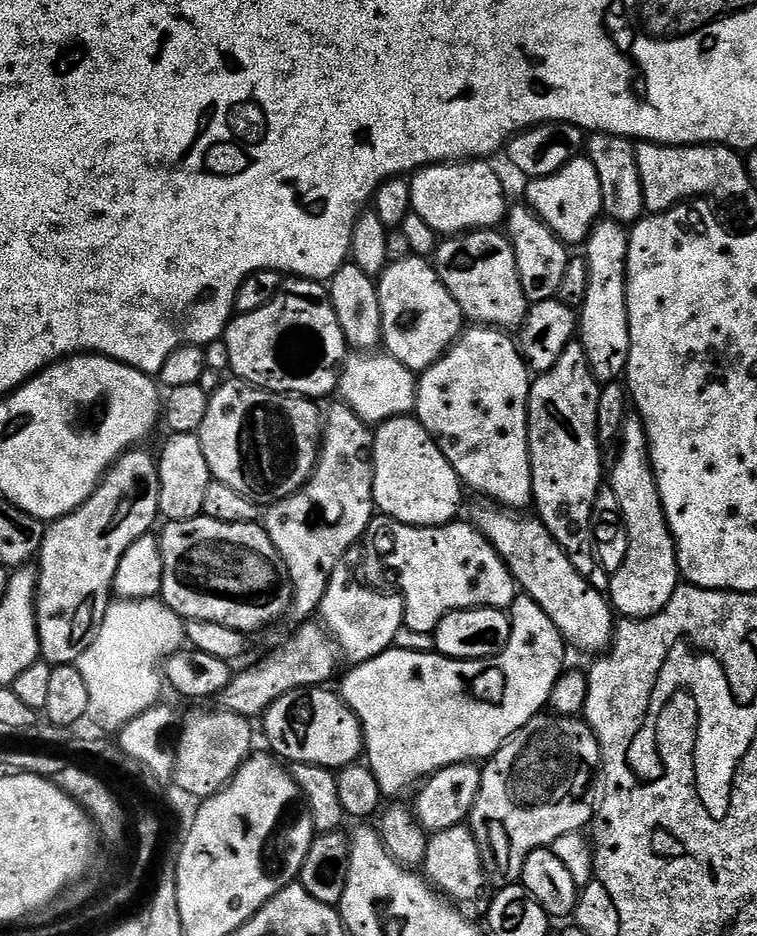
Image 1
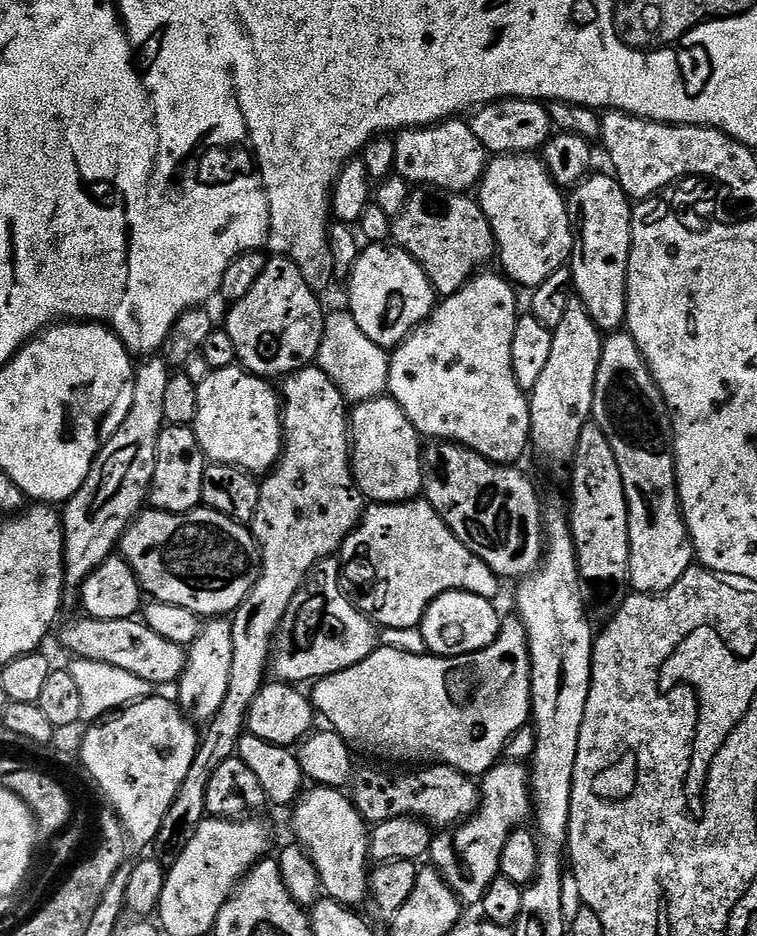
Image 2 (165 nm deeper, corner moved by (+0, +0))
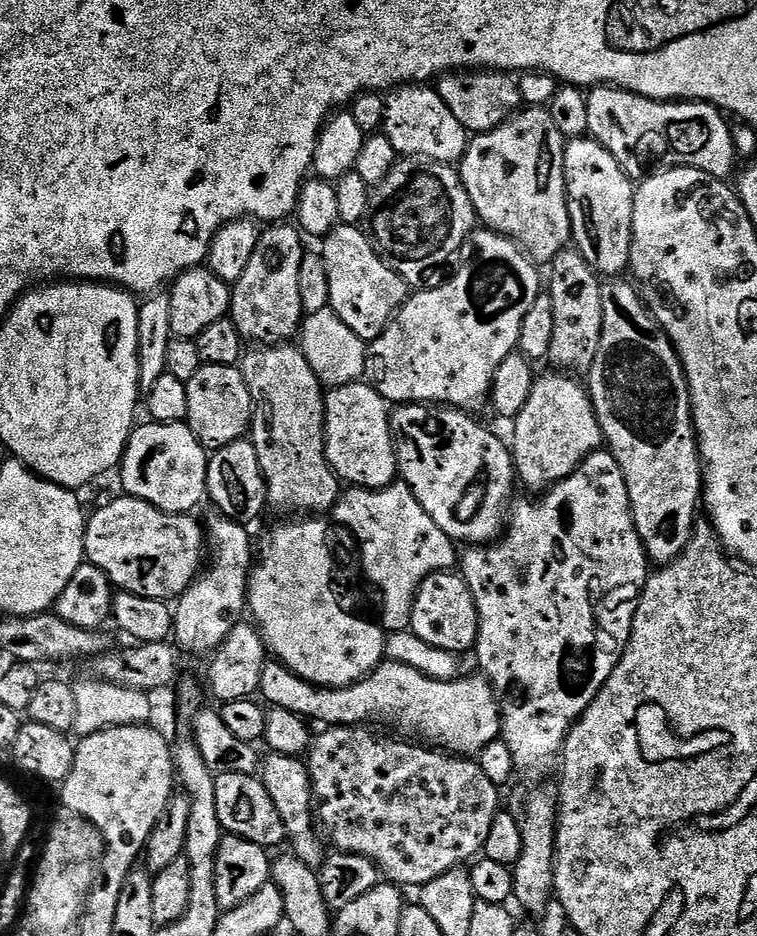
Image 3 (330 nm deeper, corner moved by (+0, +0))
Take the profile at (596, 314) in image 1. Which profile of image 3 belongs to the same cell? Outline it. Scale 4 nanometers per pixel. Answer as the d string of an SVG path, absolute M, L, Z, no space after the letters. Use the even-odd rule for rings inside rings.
M587 134L565 143L564 177L575 247L601 277L616 278L627 273L630 268L636 193L633 177L622 170L606 146Z

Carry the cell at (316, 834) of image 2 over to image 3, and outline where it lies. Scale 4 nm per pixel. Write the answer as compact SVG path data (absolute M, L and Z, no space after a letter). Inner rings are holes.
M268 754L263 757L258 776L266 786L266 794L270 794L270 802L274 802L274 810L278 810L282 818L287 843L292 843L291 851L312 869L319 869L326 859L326 851L324 852L324 844L316 833L318 820L314 815L314 785L307 763L295 756Z

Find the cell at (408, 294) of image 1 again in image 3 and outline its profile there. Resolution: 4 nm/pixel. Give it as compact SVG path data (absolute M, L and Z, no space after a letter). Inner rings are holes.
M339 223L328 236L323 237L322 255L326 274L330 278L328 302L332 311L366 342L380 336L392 321L396 311L410 295L409 281L393 270L391 263L378 251L367 231Z

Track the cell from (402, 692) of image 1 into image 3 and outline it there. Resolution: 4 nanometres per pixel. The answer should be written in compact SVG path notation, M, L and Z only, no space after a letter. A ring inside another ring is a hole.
M396 660L382 662L368 676L363 676L357 684L345 688L322 688L318 684L302 679L279 662L268 662L264 665L264 673L260 679L259 695L269 705L285 708L294 714L307 718L309 721L321 720L324 726L384 726L389 724L397 728L397 733L420 742L427 742L448 754L465 758L475 757L490 742L501 735L502 721L500 705L496 691L483 675L461 675L454 680L431 680L426 674L414 670L410 666L400 664Z

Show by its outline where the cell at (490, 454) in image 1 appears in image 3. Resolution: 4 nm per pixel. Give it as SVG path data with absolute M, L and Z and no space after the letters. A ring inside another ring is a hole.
M483 226L477 227L468 237L468 243L462 249L463 256L464 265L445 284L440 284L437 288L428 288L425 292L413 291L396 311L392 321L384 327L380 336L374 338L368 344L364 376L367 383L376 388L378 394L382 394L382 398L393 405L438 404L465 410L476 410L472 408L478 407L483 400L485 403L486 397L491 393L494 374L498 370L498 366L502 366L502 362L511 352L517 351L520 343L520 331L522 330L522 318L526 318L526 310L530 310L530 306L534 306L534 298L542 295L542 280L540 284L540 272L536 269L539 268L537 261L533 260L511 237L504 236L501 232L493 232L492 229Z

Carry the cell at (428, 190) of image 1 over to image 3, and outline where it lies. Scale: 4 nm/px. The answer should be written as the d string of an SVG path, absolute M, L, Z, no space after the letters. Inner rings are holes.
M415 83L393 88L384 101L385 112L382 134L390 138L394 150L401 157L425 156L443 164L455 165L468 149L470 133L454 118L450 106L442 102L440 93L432 86L417 86Z

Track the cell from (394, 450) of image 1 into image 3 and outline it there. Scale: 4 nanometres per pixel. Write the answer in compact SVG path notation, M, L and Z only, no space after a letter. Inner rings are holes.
M357 382L338 386L337 388L328 388L324 398L324 453L328 459L328 464L335 470L336 475L340 477L345 485L355 486L357 488L385 488L391 484L397 483L398 465L396 462L396 441L394 439L394 429L392 426L392 413L390 411L389 401L378 394L378 390L367 382Z

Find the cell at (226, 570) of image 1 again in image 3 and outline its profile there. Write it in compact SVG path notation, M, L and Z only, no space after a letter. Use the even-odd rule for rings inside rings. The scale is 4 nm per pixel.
M127 494L87 517L84 554L119 591L165 602L175 601L206 564L206 528L192 514L170 514Z

